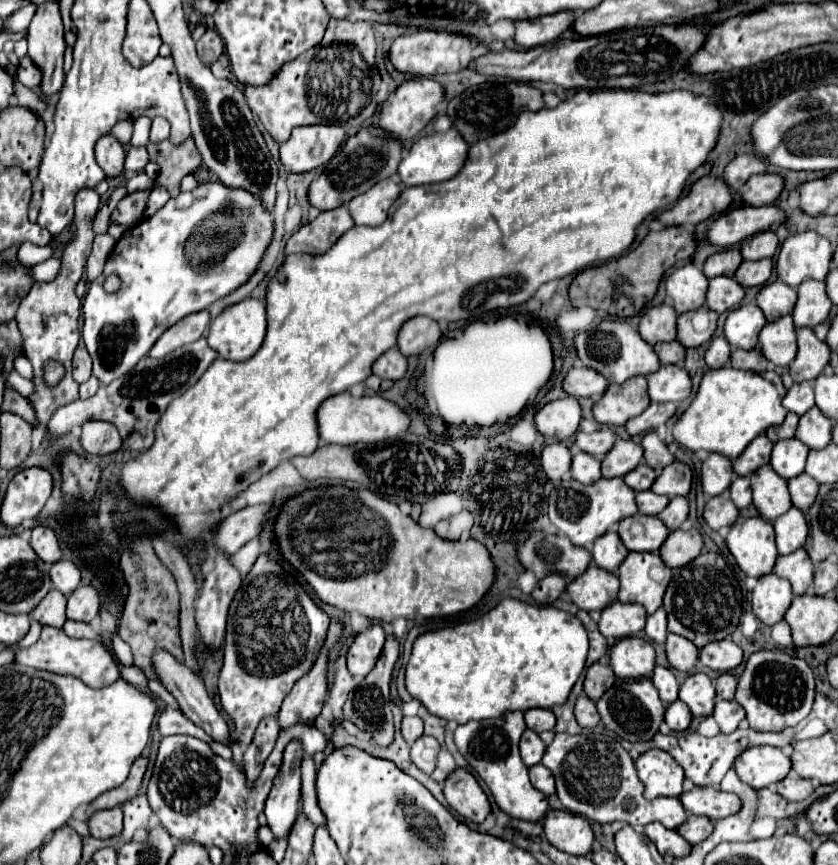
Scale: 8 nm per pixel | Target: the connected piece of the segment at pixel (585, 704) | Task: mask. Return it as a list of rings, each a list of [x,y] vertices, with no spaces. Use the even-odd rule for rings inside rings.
[[[582,693],[582,695],[576,699],[574,715],[576,715],[578,725],[582,725],[582,727],[596,727],[596,725],[600,723],[600,715],[598,715],[598,711],[596,711],[596,703],[594,703],[592,699],[588,699],[586,693]]]

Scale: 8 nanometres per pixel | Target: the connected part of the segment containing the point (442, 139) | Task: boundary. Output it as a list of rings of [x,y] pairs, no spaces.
[[[448,129],[446,133],[432,133],[426,137],[420,137],[408,151],[408,157],[400,163],[398,175],[402,185],[426,185],[426,183],[440,183],[452,179],[460,167],[464,165],[464,159],[468,155],[468,145],[464,139],[460,139],[460,133]]]

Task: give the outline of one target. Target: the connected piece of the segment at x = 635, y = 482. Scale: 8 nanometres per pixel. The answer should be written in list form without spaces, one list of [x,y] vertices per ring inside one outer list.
[[[640,463],[636,469],[632,469],[628,475],[624,475],[624,483],[632,487],[634,491],[646,491],[650,489],[650,483],[656,479],[656,471],[650,469],[646,463]]]

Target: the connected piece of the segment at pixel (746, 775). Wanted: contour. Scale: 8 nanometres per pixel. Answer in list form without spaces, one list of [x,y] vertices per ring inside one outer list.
[[[750,747],[734,761],[734,771],[742,783],[762,789],[784,779],[790,771],[790,759],[778,747]]]

